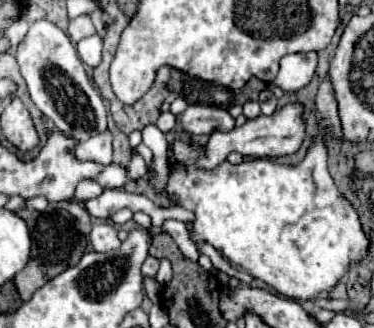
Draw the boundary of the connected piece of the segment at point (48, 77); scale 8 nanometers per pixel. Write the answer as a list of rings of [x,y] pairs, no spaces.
[[[48,19],[32,23],[24,41],[16,49],[16,59],[34,105],[56,125],[60,133],[82,143],[92,135],[108,131],[108,109],[88,79],[70,37],[62,29]]]

